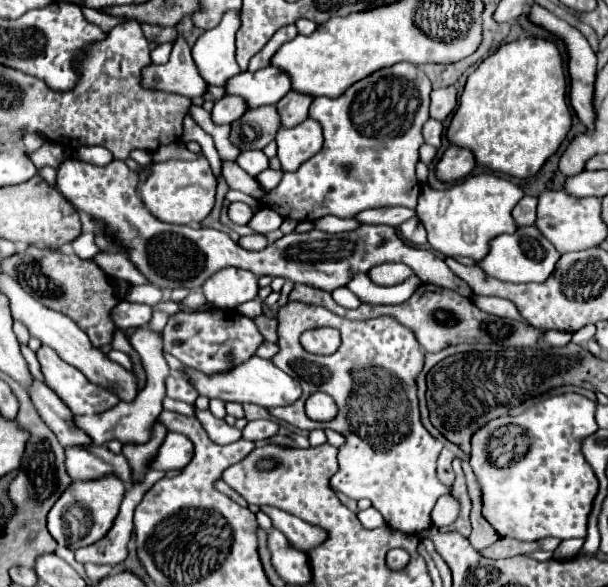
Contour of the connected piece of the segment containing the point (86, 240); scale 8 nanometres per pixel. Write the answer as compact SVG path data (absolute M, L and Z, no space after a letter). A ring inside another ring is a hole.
M84 231L80 237L74 239L74 253L80 259L92 259L94 255L100 253L100 247L96 245L96 239L94 239L92 231Z

